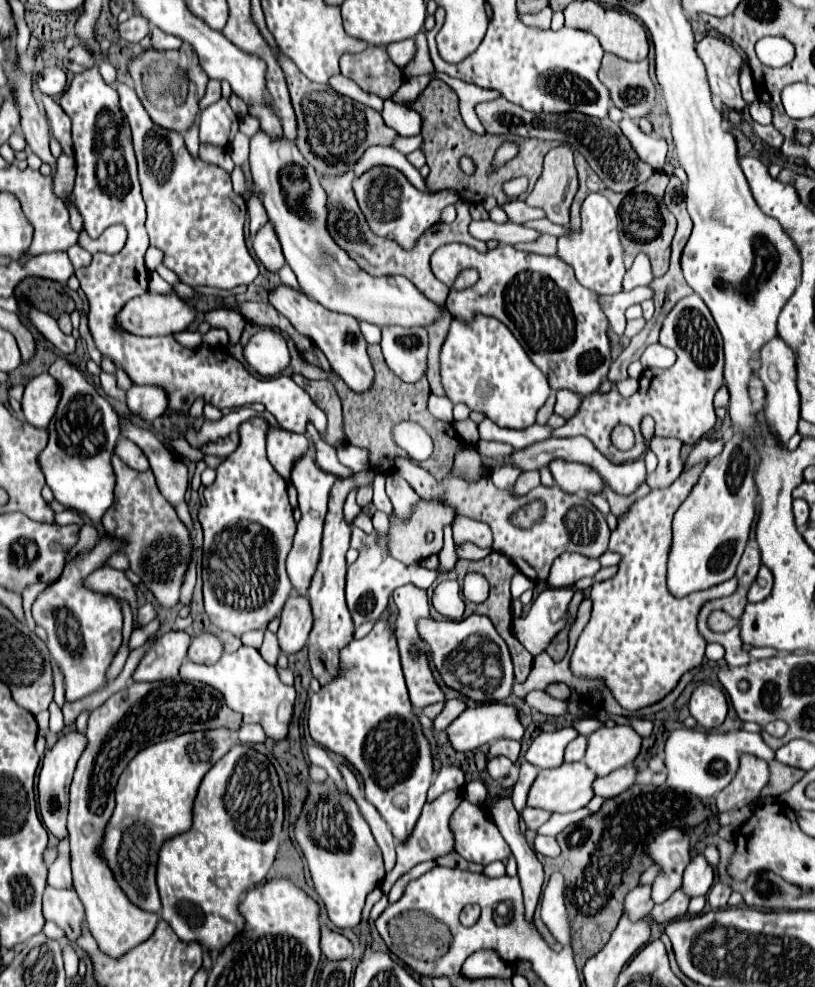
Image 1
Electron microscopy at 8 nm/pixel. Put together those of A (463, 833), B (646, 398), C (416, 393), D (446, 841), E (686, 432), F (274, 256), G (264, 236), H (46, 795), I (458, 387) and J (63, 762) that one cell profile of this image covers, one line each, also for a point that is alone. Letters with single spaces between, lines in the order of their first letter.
A
B E
C
D
F G
H J
I

